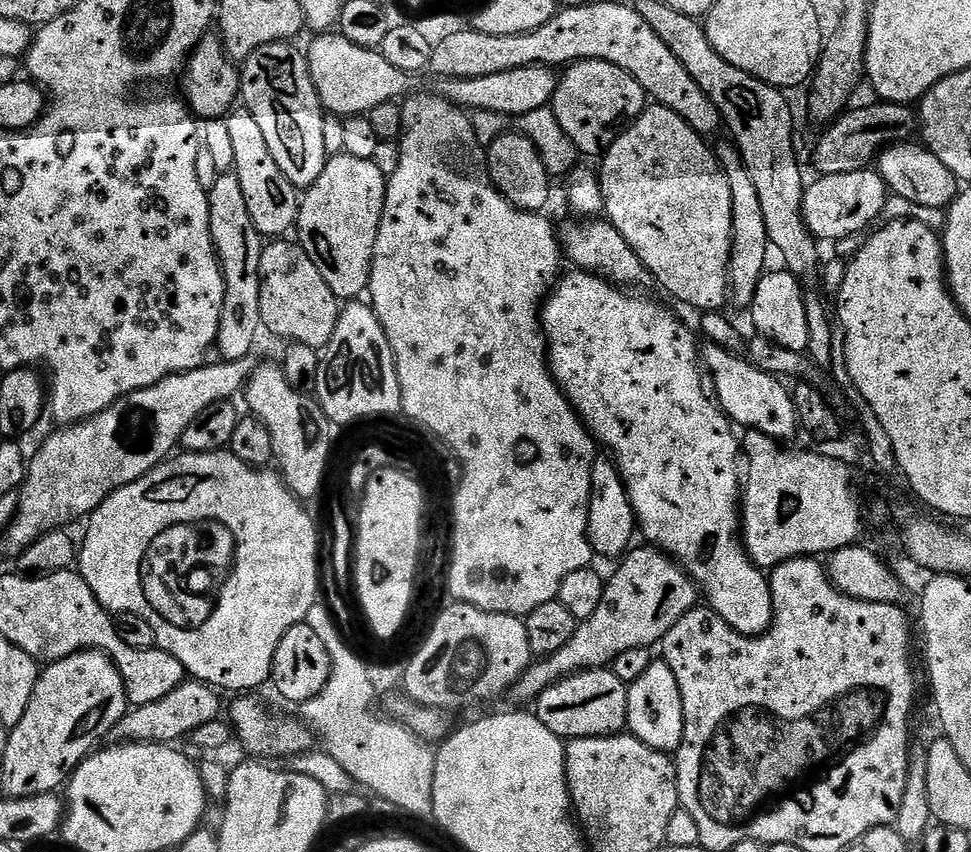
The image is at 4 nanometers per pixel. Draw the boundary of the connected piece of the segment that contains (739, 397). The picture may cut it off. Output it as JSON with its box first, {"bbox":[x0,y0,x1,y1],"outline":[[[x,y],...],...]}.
{"bbox":[702,342,798,442],"outline":[[[708,342],[702,348],[702,364],[712,375],[710,388],[721,412],[733,425],[744,430],[761,432],[781,442],[792,442],[798,432],[798,421],[793,393],[784,389],[779,379],[768,372],[758,370],[743,355],[720,348]]]}

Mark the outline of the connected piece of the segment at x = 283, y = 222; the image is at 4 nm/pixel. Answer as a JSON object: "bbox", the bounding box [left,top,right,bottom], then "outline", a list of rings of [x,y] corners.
{"bbox":[226,106,301,238],"outline":[[[243,106],[233,107],[226,117],[226,126],[230,130],[230,139],[234,149],[234,173],[241,182],[243,197],[246,198],[247,209],[250,210],[251,221],[264,238],[284,238],[296,226],[296,218],[300,213],[301,193],[282,174],[274,154],[266,143],[258,121]]]}

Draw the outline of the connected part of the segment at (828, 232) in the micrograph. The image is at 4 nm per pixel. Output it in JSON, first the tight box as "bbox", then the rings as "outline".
{"bbox":[802,167,889,242],"outline":[[[871,167],[849,174],[820,176],[813,184],[811,181],[804,190],[802,202],[804,225],[820,242],[824,240],[837,242],[848,236],[859,237],[863,228],[871,229],[881,219],[884,204],[889,197],[888,187],[884,184],[879,171]]]}

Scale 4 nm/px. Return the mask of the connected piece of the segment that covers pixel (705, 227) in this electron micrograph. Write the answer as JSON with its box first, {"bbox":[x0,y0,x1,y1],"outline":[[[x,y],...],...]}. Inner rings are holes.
{"bbox":[598,103,732,314],"outline":[[[653,103],[651,106],[645,107],[643,114],[620,133],[618,139],[609,146],[608,151],[603,153],[602,159],[599,161],[599,163],[601,162],[600,168],[598,167],[602,198],[604,199],[603,215],[608,223],[616,227],[618,234],[622,234],[622,238],[626,238],[630,250],[634,250],[634,254],[638,254],[638,258],[644,264],[644,269],[653,281],[657,280],[674,299],[681,300],[682,303],[689,304],[692,308],[697,308],[697,313],[700,314],[721,311],[725,307],[723,304],[729,303],[728,263],[730,262],[732,242],[730,185],[727,182],[726,174],[713,155],[713,149],[709,146],[707,148],[704,144],[707,144],[705,137],[698,135],[685,120],[678,118],[678,114],[674,114],[674,110],[666,110],[661,104]]]}

